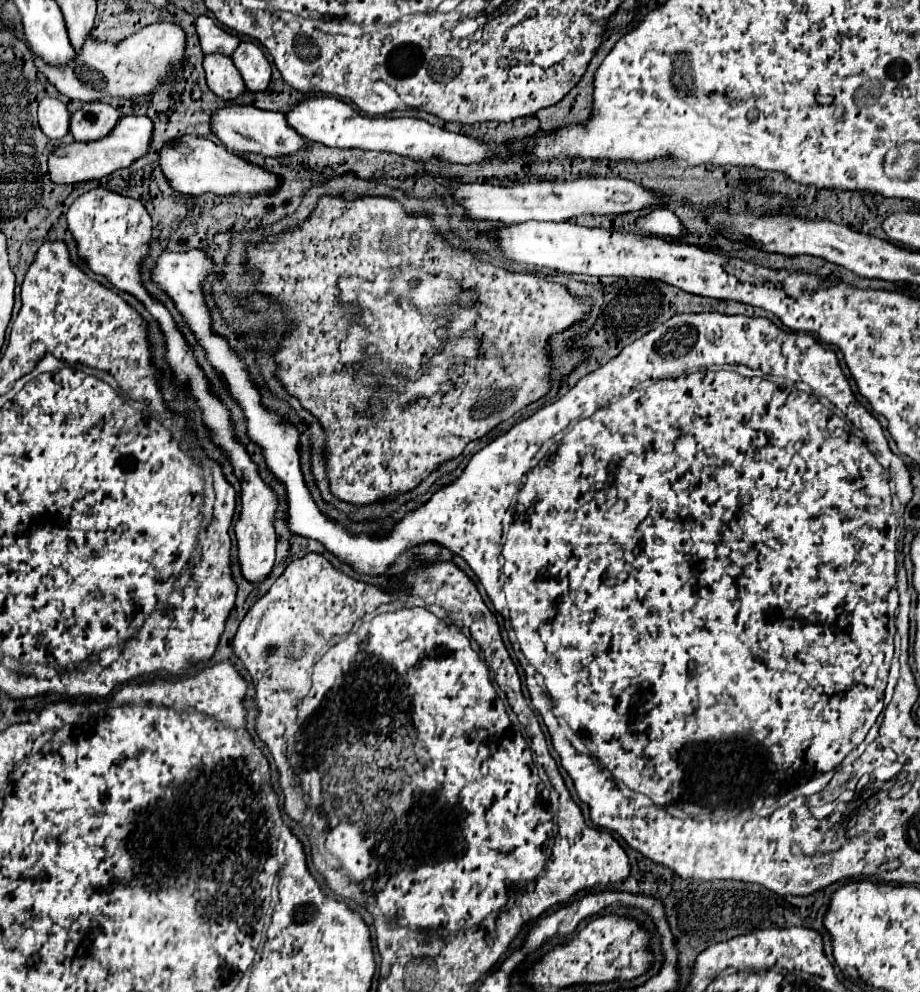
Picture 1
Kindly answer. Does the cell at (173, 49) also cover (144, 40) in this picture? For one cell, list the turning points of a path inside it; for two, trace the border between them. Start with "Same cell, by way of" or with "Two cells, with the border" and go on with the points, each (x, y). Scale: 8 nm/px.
Same cell, by way of (159, 44)

